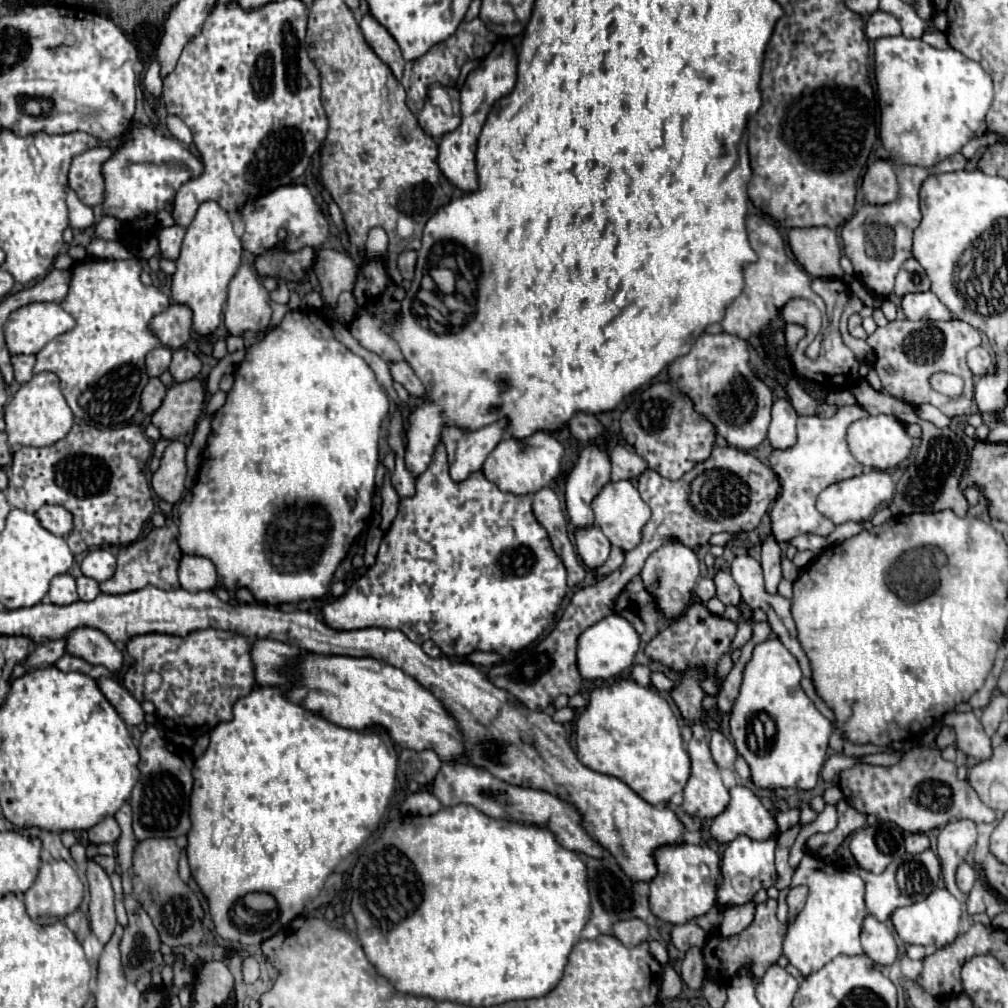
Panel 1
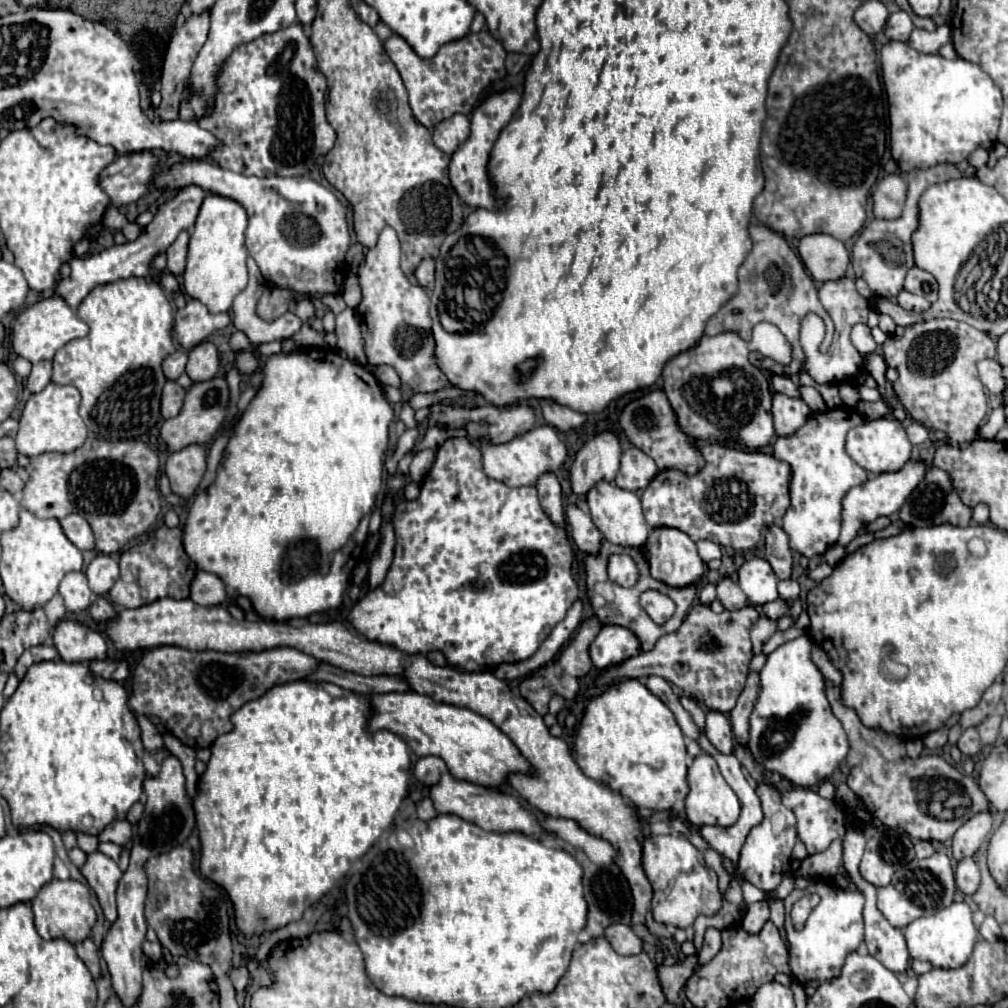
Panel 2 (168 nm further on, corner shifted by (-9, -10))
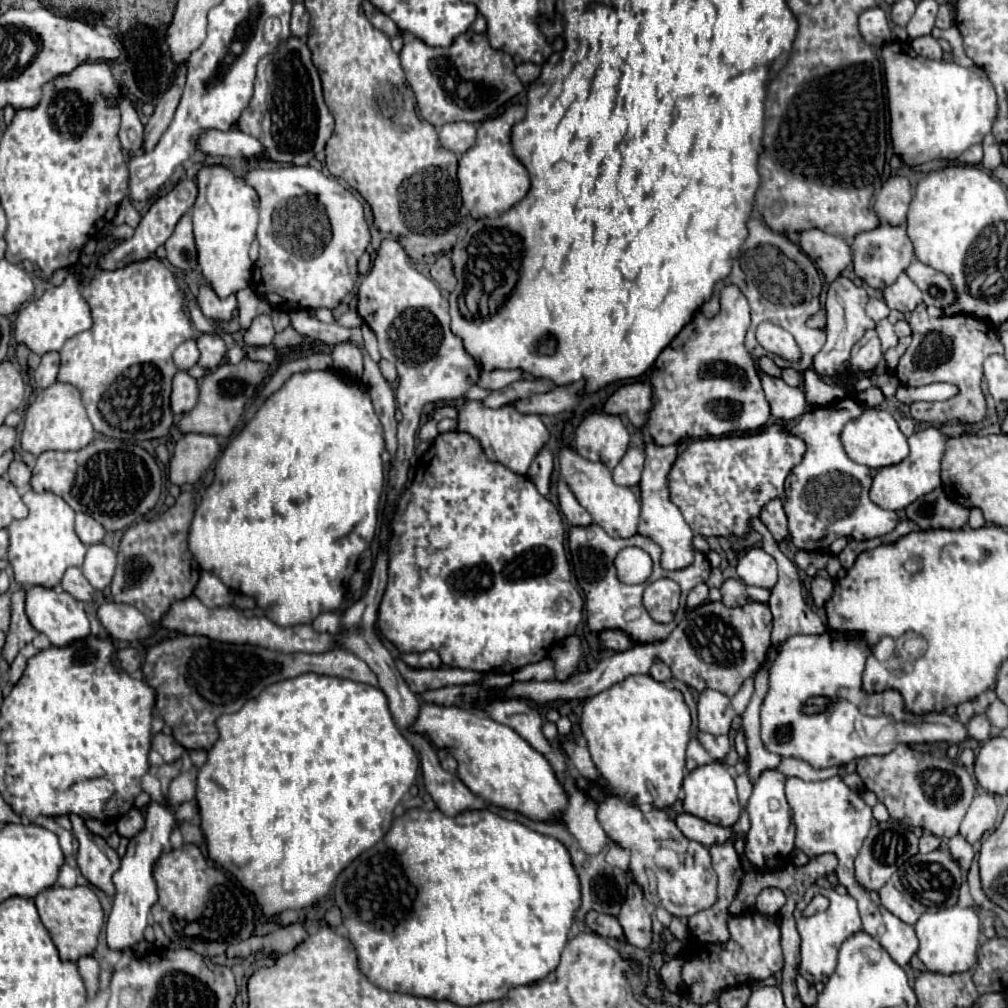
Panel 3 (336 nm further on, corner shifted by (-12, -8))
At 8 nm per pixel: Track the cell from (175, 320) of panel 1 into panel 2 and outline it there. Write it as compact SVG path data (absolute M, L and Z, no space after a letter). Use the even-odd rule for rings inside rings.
M188 300L188 304L176 312L174 330L176 330L178 342L186 350L190 350L198 342L206 340L212 332L222 330L228 324L230 324L230 314L228 312L210 314L208 308L202 302Z

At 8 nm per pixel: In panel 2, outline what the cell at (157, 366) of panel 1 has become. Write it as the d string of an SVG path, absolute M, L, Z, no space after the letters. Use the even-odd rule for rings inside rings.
M176 350L174 354L170 354L170 356L162 362L162 368L164 368L166 378L168 378L168 380L176 380L180 374L184 374L186 362L188 362L188 352L186 352L186 350Z

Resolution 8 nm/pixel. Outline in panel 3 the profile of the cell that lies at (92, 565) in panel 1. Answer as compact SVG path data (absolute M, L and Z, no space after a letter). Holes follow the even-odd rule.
M93 544L87 548L87 556L81 570L95 590L105 590L111 584L115 568L117 568L117 556L109 546Z

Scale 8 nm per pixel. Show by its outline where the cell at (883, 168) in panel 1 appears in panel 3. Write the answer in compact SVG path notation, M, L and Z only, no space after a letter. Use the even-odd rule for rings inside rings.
M891 176L883 184L881 192L877 194L873 210L883 222L889 222L893 226L905 224L911 198L913 198L913 192L911 192L909 180L905 176Z

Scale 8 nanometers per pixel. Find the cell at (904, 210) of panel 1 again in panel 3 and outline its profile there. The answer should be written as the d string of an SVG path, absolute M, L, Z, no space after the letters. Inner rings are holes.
M881 222L875 230L869 232L861 232L855 236L855 242L851 244L853 250L853 266L855 266L855 274L871 288L875 290L883 290L887 286L891 286L903 272L905 268L911 264L913 258L913 244L907 236L907 226L891 226Z

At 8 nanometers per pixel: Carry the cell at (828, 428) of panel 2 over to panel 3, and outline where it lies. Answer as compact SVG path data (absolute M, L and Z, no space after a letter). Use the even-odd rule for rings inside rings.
M843 398L831 406L817 406L805 412L799 424L791 428L791 434L799 434L807 446L801 464L797 464L785 480L783 502L789 518L791 542L799 550L827 550L829 544L839 536L869 540L883 536L897 526L897 514L893 510L883 510L869 500L869 468L853 462L841 444L843 426L861 414L861 404L857 404L853 398Z

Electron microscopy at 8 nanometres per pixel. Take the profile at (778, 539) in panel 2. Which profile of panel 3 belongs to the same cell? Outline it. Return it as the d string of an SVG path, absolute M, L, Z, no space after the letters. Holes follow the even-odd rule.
M773 500L769 502L763 510L761 510L761 522L769 528L769 532L773 534L773 538L777 542L783 542L789 536L789 528L787 528L787 516L783 510L783 502L781 500Z

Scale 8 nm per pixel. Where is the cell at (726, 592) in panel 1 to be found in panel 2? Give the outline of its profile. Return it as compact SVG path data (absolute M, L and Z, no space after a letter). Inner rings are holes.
M722 578L718 582L716 590L718 590L718 598L726 610L738 610L748 604L746 594L740 590L740 586L732 578Z

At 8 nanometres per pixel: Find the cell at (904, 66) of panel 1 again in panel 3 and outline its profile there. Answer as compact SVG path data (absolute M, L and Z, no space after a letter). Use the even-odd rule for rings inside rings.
M899 42L883 46L883 66L889 96L891 114L891 140L895 154L907 166L919 166L937 158L957 160L969 146L981 144L987 134L991 134L993 120L997 120L997 94L985 72L977 66L963 68L953 60L931 60L915 54L907 54Z

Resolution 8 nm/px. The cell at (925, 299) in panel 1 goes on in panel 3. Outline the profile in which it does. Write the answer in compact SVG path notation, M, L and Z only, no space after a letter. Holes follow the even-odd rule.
M901 274L895 284L883 290L883 294L885 294L887 306L899 312L911 312L917 304L923 302L921 290L907 278L907 274Z

